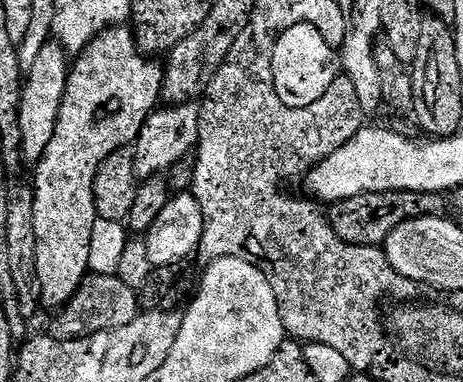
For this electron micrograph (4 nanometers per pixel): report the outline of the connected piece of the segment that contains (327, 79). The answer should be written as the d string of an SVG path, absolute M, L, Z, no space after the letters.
M298 23L288 27L271 52L271 74L275 93L287 109L305 109L318 102L341 75L339 51L316 26Z

